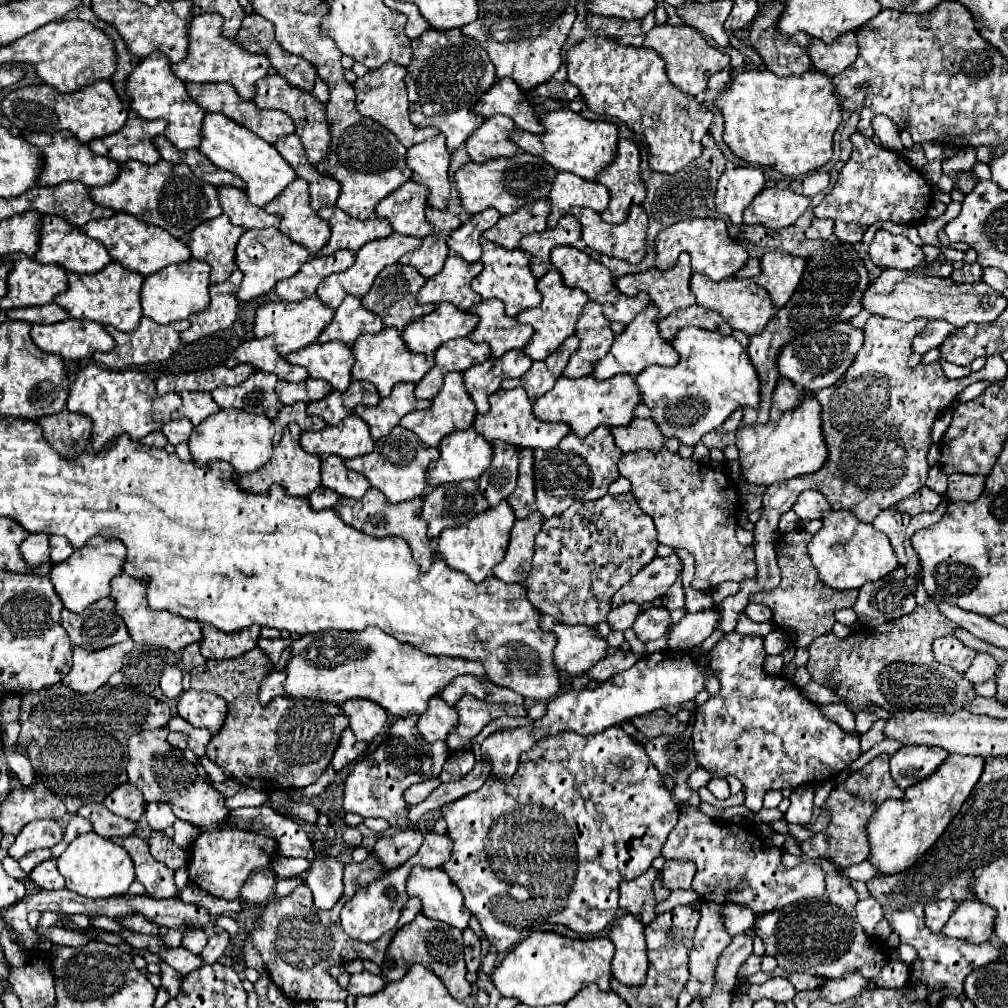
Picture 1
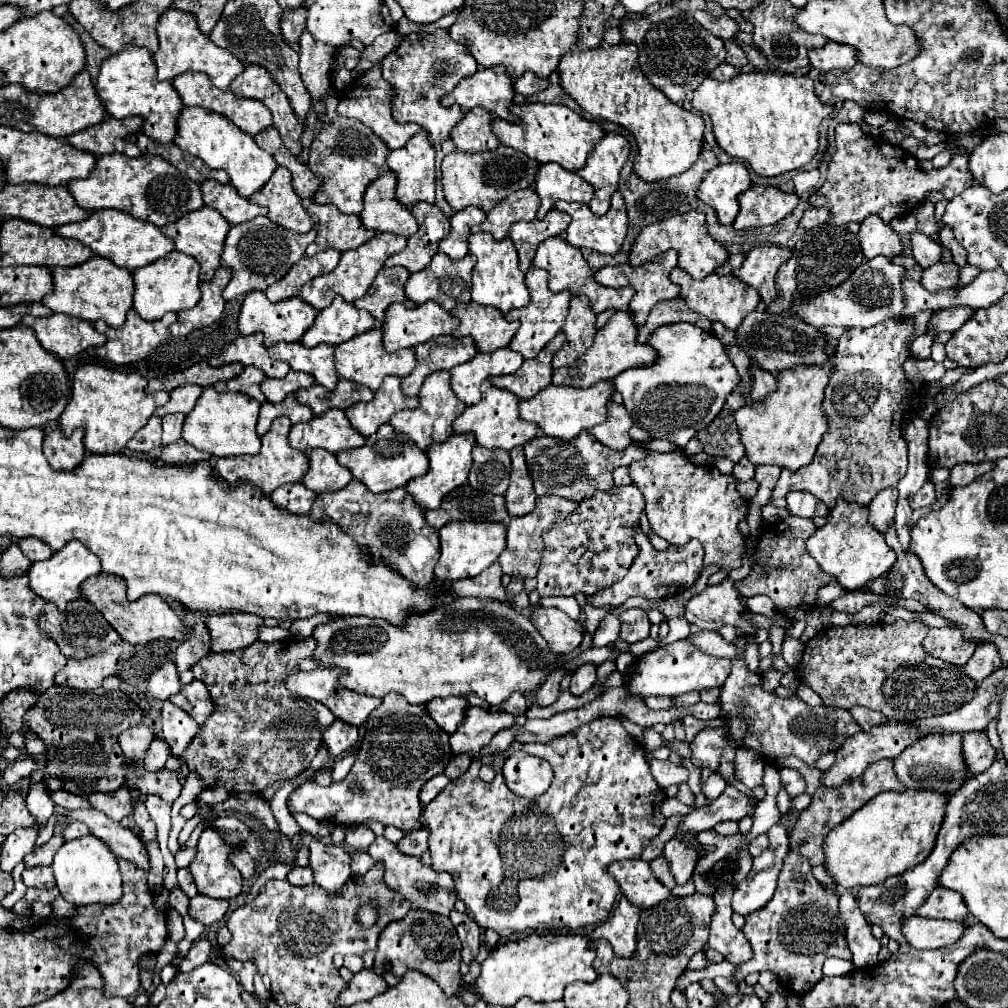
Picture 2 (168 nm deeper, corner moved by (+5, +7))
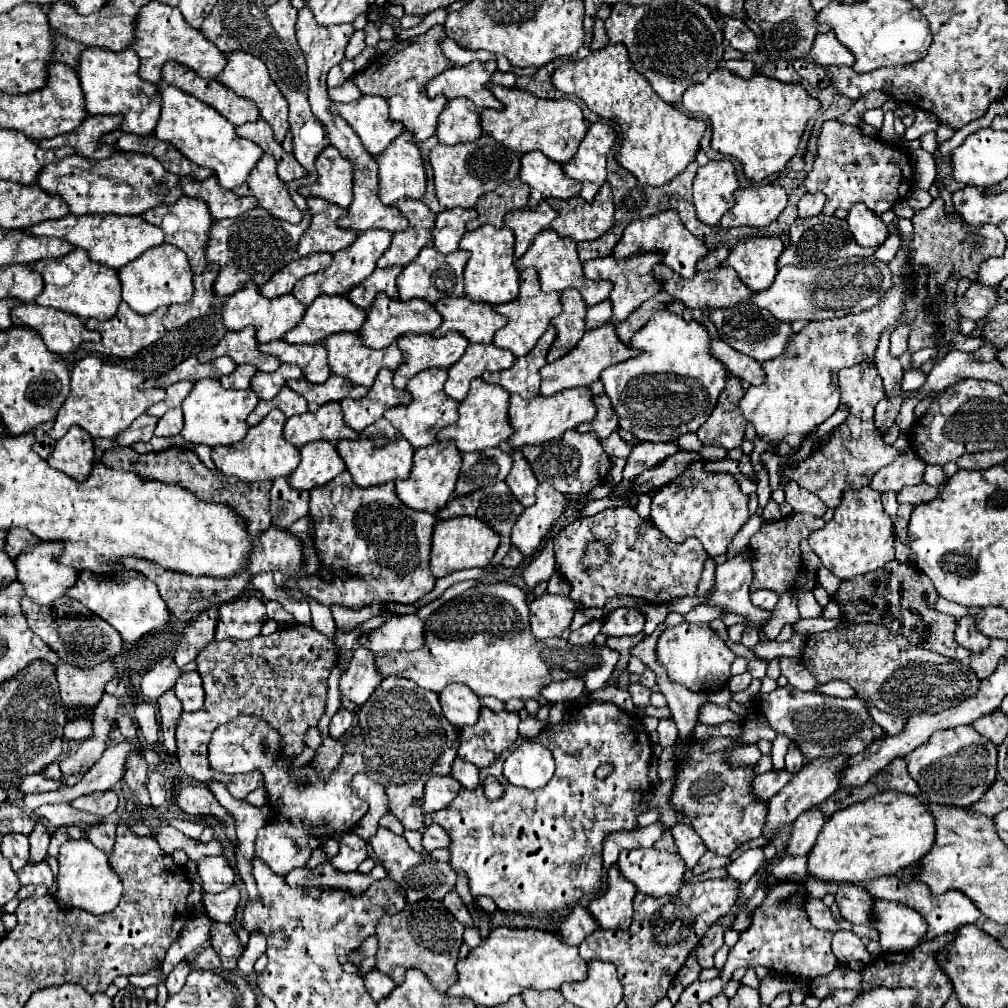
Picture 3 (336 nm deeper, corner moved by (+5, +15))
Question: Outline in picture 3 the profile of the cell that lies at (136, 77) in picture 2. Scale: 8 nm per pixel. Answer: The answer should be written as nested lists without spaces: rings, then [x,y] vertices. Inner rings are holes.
[[[85,49],[81,65],[77,67],[81,89],[87,99],[89,115],[117,115],[123,113],[121,129],[135,135],[151,135],[157,127],[161,113],[161,97],[157,97],[157,85],[139,77],[139,57],[133,49],[119,53],[107,49]]]

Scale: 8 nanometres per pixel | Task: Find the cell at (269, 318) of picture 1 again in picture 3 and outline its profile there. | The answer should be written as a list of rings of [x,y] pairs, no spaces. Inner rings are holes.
[[[251,281],[227,299],[227,303],[223,307],[223,323],[229,331],[239,331],[247,325],[253,325],[257,329],[257,341],[267,343],[267,341],[273,341],[273,339],[283,339],[285,333],[291,331],[303,319],[305,311],[307,311],[307,307],[301,305],[291,293],[281,295],[277,299],[267,299],[267,297],[261,295],[259,287],[255,287],[253,281]]]

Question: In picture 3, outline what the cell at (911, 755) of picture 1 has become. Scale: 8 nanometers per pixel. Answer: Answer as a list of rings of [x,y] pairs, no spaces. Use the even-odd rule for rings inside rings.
[[[971,725],[933,733],[925,745],[905,755],[905,761],[909,775],[919,783],[923,797],[937,805],[967,807],[987,791],[997,775],[997,747],[981,737]]]

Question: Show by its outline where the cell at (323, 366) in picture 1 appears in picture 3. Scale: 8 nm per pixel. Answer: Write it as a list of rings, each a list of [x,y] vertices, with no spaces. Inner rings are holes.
[[[279,339],[279,341],[261,343],[259,349],[261,349],[261,353],[275,355],[283,363],[299,365],[305,373],[305,379],[311,381],[311,383],[325,383],[331,375],[323,343],[293,345],[293,343],[287,343],[287,341]]]

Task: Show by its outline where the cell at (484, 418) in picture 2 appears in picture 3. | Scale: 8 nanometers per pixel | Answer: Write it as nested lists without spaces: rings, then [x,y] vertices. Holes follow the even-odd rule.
[[[481,377],[473,379],[469,395],[459,403],[459,421],[455,425],[441,429],[437,439],[439,441],[455,439],[457,449],[461,453],[485,451],[489,447],[497,447],[501,441],[505,441],[513,435],[513,427],[509,425],[509,415],[507,415],[509,399],[511,399],[511,395],[505,393],[505,389],[501,389],[501,385],[489,385]]]

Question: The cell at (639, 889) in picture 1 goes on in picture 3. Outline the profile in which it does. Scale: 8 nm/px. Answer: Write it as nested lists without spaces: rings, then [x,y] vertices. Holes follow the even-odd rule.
[[[623,849],[617,859],[617,869],[651,897],[673,895],[683,885],[685,863],[679,855],[657,849]]]

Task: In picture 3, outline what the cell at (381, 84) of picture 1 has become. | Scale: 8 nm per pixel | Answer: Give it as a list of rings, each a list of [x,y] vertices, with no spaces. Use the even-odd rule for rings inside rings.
[[[361,95],[351,103],[333,103],[331,111],[341,115],[355,129],[365,149],[379,155],[389,143],[399,137],[405,127],[397,121],[389,121],[385,97],[365,97]]]

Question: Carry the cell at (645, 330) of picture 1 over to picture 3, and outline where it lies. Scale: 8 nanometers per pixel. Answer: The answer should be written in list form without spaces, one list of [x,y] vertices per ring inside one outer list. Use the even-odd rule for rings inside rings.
[[[609,321],[593,331],[587,331],[583,335],[583,339],[561,359],[547,363],[545,367],[541,367],[541,395],[553,395],[557,391],[563,389],[573,389],[573,387],[583,387],[583,385],[591,385],[593,381],[597,381],[601,377],[601,371],[607,369],[609,365],[621,363],[631,359],[635,353],[639,353],[637,349],[627,347],[623,341],[619,341],[615,325]]]

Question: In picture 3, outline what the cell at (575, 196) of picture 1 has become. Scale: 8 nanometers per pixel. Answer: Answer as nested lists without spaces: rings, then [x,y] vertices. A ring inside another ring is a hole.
[[[539,151],[523,155],[519,179],[531,187],[529,209],[535,209],[541,199],[571,199],[581,193],[581,185],[577,185],[577,181],[569,181],[569,177],[561,173],[561,165],[553,163]]]

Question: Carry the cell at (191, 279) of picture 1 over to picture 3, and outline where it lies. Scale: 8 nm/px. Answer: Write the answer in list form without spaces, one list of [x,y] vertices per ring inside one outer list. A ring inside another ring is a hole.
[[[167,243],[145,251],[141,257],[121,267],[119,279],[121,279],[121,289],[123,289],[121,293],[123,301],[135,313],[141,313],[141,315],[153,313],[155,309],[163,305],[169,307],[173,303],[185,303],[193,295],[193,271],[189,269],[187,255],[181,249]]]

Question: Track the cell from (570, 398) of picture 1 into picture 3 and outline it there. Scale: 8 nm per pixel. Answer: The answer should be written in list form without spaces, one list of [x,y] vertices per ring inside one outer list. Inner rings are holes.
[[[589,387],[585,389],[567,389],[565,393],[555,393],[553,397],[533,397],[523,399],[513,395],[509,405],[509,421],[515,433],[509,437],[513,449],[521,449],[523,445],[541,445],[549,439],[557,439],[565,429],[575,429],[581,423],[593,421],[597,415],[597,407],[593,405],[593,393]]]

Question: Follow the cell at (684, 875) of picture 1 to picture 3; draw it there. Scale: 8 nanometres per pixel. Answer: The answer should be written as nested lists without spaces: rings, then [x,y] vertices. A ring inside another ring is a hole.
[[[677,823],[673,829],[671,829],[671,835],[675,839],[675,845],[679,849],[679,855],[681,859],[685,861],[685,867],[687,869],[693,869],[697,865],[697,861],[703,857],[703,853],[707,851],[705,849],[705,843],[701,841],[701,837],[691,829],[687,827],[685,823]]]

